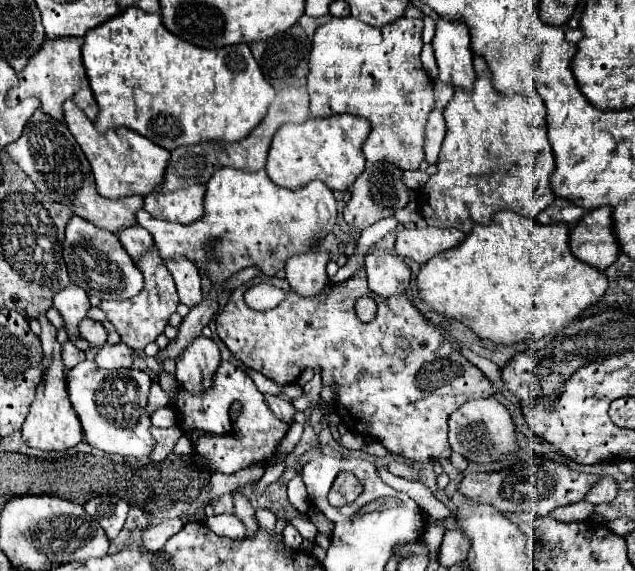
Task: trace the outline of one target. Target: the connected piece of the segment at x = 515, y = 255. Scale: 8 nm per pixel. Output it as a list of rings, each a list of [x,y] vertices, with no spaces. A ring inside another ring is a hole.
[[[501,211],[489,225],[475,225],[463,239],[465,233],[457,229],[405,227],[397,233],[395,249],[399,257],[425,263],[417,275],[421,299],[471,327],[481,339],[501,345],[539,341],[577,321],[607,291],[607,275],[571,253],[565,223],[541,225],[525,215]]]

